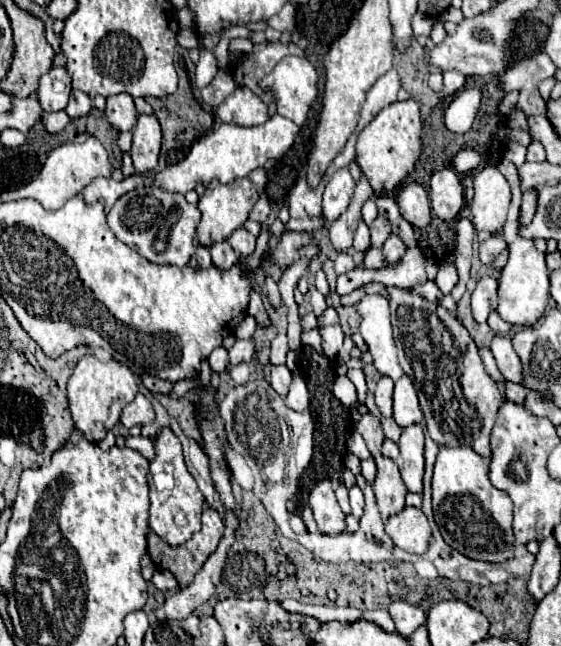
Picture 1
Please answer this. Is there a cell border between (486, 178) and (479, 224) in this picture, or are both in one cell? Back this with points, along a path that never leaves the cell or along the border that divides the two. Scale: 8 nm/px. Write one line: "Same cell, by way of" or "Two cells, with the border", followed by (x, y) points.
Same cell, by way of (491, 202)

